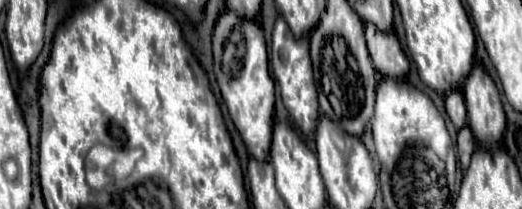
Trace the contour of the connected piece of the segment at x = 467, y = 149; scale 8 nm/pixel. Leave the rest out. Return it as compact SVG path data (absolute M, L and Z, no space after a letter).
M463 126L459 130L459 138L457 138L457 156L459 156L459 162L463 168L469 166L469 160L471 160L475 146L477 146L477 142L473 138L473 132L469 130L469 126Z

